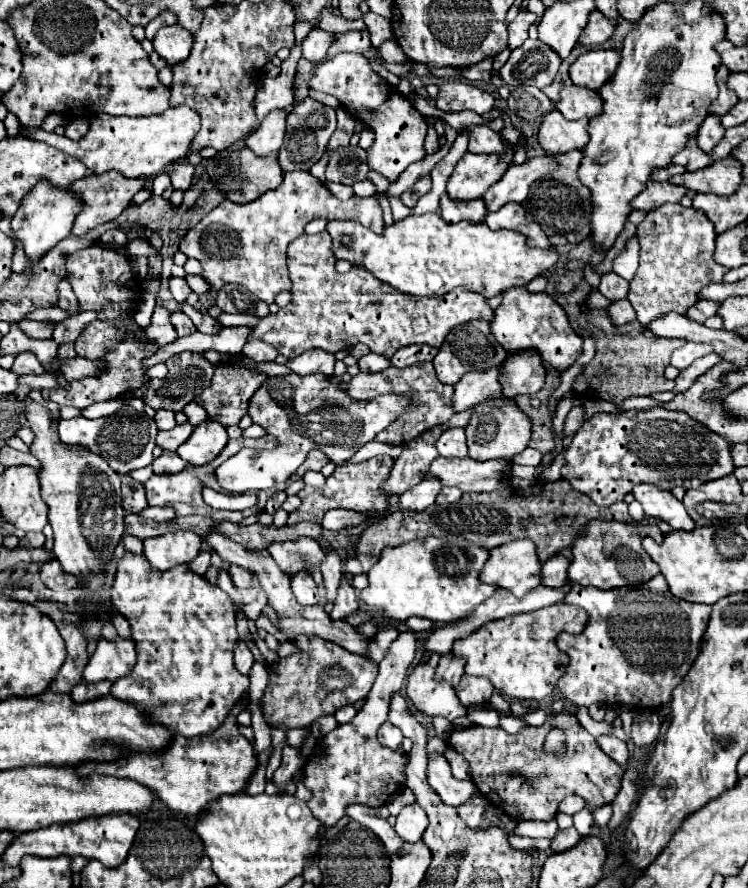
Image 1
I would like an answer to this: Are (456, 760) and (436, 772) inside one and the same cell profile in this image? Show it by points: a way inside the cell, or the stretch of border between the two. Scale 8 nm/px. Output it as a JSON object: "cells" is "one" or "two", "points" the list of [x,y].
{"cells":"two","points":[[443,753],[447,761],[449,762],[451,772],[454,775],[454,777],[460,779],[461,781],[470,780]]}

